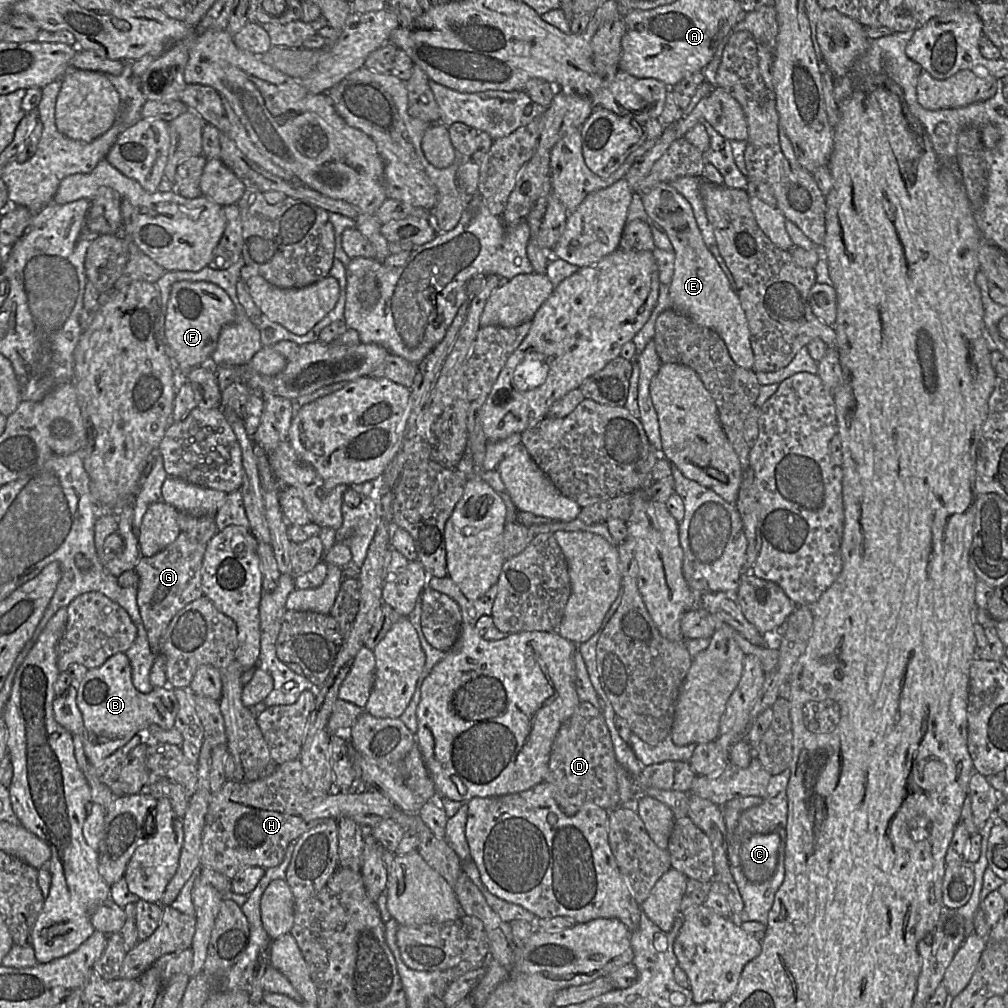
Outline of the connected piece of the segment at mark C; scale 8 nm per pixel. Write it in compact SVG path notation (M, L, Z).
M790 769L771 777L768 796L754 807L741 811L737 826L729 834L730 870L742 896L744 908L739 916L729 916L737 923L758 921L767 925L775 894L785 878L785 838L788 818L787 787Z

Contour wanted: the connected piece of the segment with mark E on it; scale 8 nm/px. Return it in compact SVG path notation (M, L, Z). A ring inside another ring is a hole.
M659 183L640 196L647 215L664 230L673 247L675 260L669 287L670 308L715 331L725 343L731 359L738 366L751 369L754 355L739 295L732 290L728 278L707 248L690 203L670 183Z

